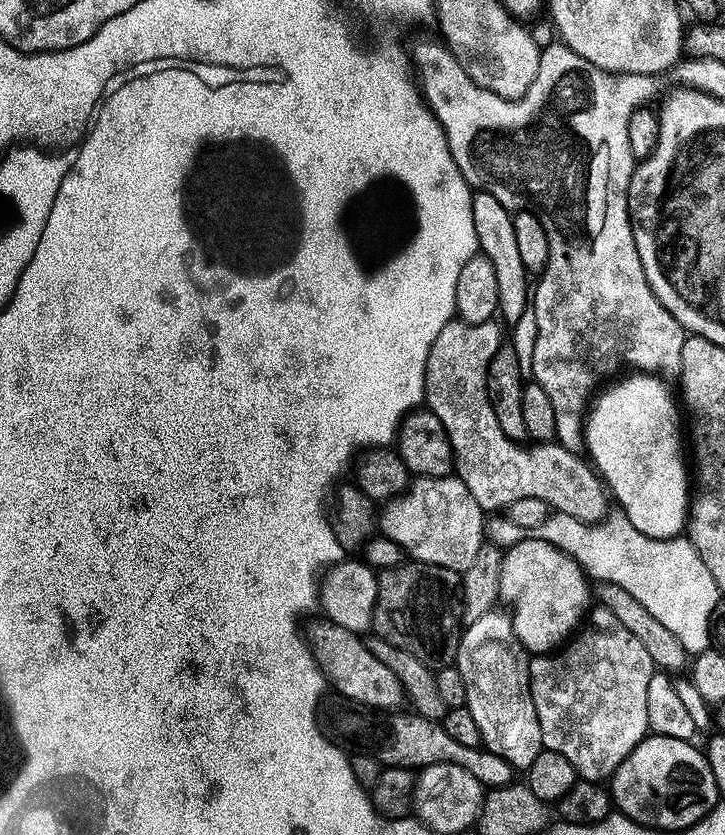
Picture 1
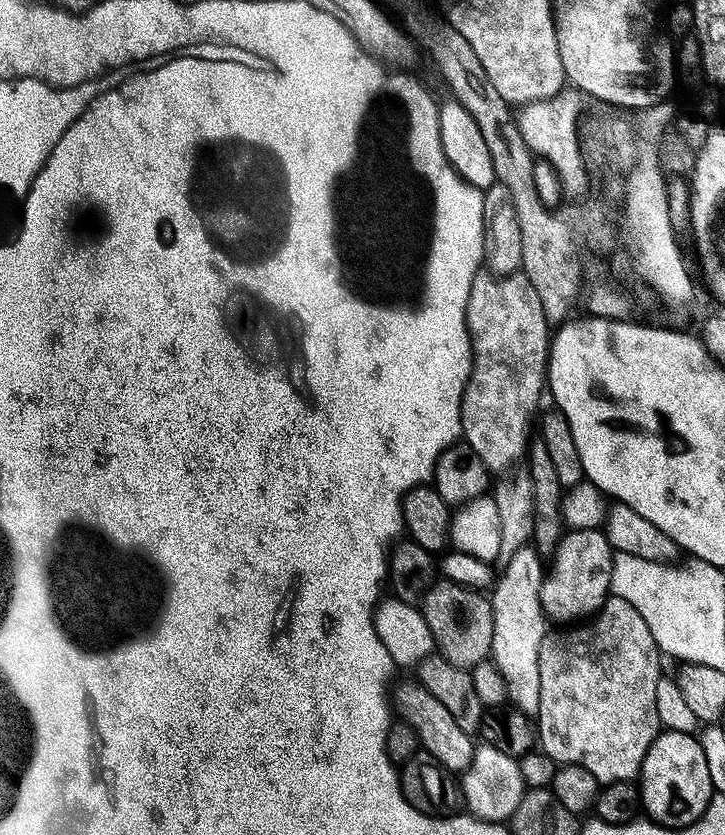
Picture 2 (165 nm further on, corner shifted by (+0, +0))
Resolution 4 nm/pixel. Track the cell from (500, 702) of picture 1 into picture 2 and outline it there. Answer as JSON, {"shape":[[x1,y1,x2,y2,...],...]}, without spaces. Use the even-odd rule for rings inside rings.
{"shape":[[532,546,517,550,508,564,503,565,502,573,490,592,492,602,492,651,491,663,502,674,508,688,507,699,511,707,523,712,525,716,535,717,540,701,538,682,538,650,546,631,544,607,540,601,540,591,546,571,541,553]]}

